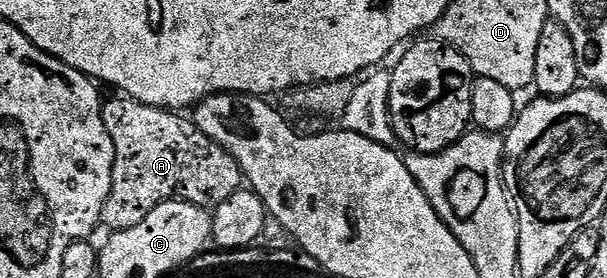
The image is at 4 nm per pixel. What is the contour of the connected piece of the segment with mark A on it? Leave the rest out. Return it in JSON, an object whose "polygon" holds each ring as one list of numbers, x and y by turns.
{"polygon":[[128,97,116,98,110,103,108,100,101,108,105,128,113,143,117,144,113,189,102,215,104,226,109,226,110,232,126,231,139,225,145,220,147,212,171,199,180,199,197,207,215,209,220,203,230,199,235,192,242,190,241,166,237,164,235,157,227,148,221,147,215,141,211,141,211,137,204,135,193,124,192,118,175,111,166,111,164,107,139,103]]}

